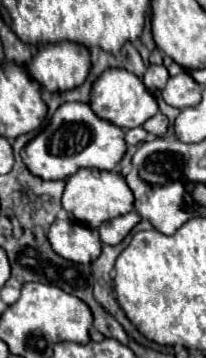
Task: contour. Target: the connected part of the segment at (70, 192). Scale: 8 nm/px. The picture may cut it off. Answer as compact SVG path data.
M83 168L67 180L63 192L63 208L73 214L75 220L89 228L99 228L103 222L123 216L133 210L133 192L125 184L125 176L119 172L103 172L93 168Z

